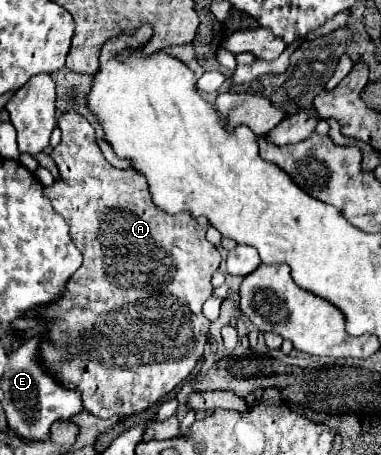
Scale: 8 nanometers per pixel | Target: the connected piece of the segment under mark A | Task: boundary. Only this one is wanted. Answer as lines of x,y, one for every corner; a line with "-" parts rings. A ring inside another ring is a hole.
63,113
57,121
61,143
51,151
65,183
47,187
53,209
71,229
71,239
83,253
83,265
67,281
67,291
41,313
51,319
47,329
31,329
25,335
43,335
41,361
65,387
81,391
85,411
107,419
149,409
161,397
185,383
193,373
207,343
209,321
201,307
211,295
211,275
219,269
221,255
205,239
209,221
191,213
171,215
151,203
143,175
133,169
115,169
97,145
97,133
79,113

